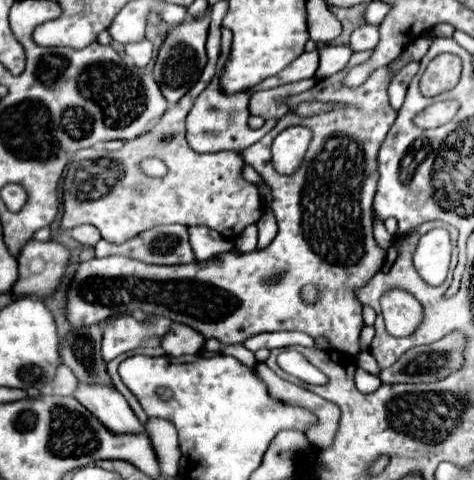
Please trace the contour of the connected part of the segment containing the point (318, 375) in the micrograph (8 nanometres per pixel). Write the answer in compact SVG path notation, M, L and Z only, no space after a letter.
M304 359L304 365L296 363L296 361L294 363L286 361L286 363L278 363L278 365L280 365L282 371L298 377L304 383L310 383L310 385L324 385L326 383L326 375L322 371L318 371L318 369L312 369L310 363L306 363L306 359Z

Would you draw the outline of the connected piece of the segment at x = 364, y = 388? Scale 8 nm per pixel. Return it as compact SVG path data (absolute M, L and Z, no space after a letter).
M356 369L356 377L354 379L356 379L356 387L362 393L372 393L382 385L382 381L376 375L372 375L372 373L364 371L364 369Z

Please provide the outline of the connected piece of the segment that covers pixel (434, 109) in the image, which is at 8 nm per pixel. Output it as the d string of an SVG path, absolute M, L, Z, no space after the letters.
M440 101L420 111L414 121L416 121L416 127L420 129L432 129L448 123L456 115L456 111L458 111L458 105L452 105L452 101Z

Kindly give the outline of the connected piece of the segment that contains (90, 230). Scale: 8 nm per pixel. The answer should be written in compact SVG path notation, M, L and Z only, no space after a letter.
M78 225L72 229L72 239L76 239L78 243L82 243L86 247L94 247L100 241L100 233L92 225Z

